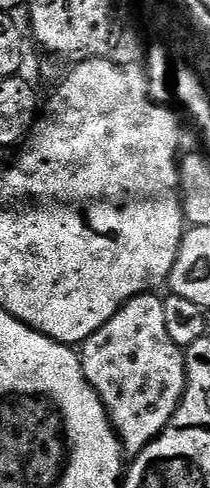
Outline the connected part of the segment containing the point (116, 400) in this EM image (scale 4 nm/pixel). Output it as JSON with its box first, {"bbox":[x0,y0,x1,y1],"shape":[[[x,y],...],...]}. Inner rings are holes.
{"bbox":[79,293,185,454],"shape":[[[153,293],[132,297],[79,349],[83,375],[99,395],[126,454],[142,453],[171,423],[185,394],[185,355],[167,335],[163,300]]]}

